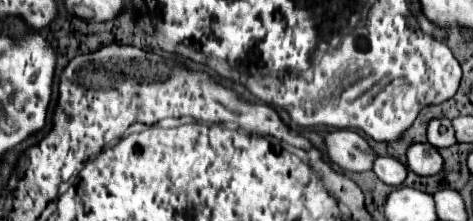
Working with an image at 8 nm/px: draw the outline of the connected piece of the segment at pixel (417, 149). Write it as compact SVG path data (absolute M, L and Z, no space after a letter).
M414 144L408 148L408 166L418 176L432 176L442 172L442 156L432 144Z

